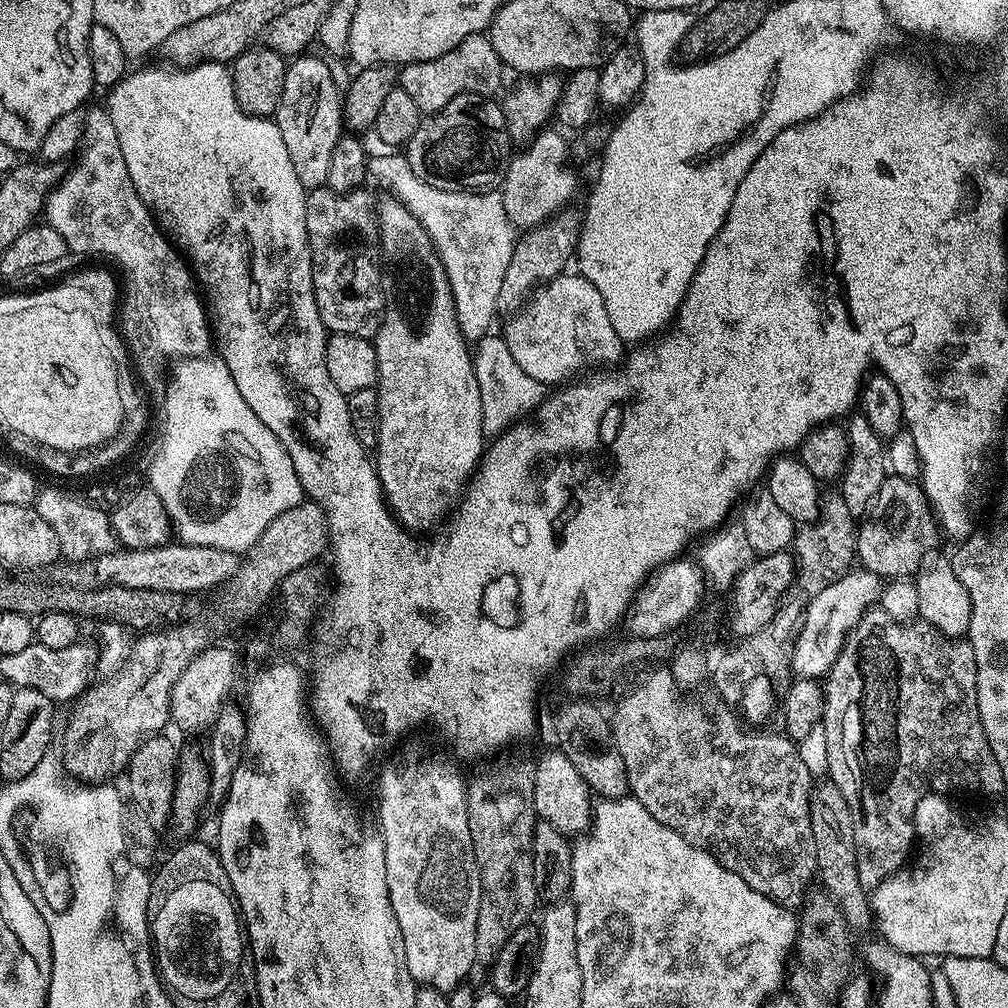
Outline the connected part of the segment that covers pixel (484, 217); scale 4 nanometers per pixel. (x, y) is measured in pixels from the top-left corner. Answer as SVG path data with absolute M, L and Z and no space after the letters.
M385 153L369 155L369 177L390 188L391 193L410 209L427 230L450 282L460 332L466 340L477 342L493 327L491 324L498 314L499 287L515 248L516 230L505 212L503 193L498 190L438 190L414 173L407 155Z

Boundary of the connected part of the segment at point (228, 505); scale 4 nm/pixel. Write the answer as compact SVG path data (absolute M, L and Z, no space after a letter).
M212 354L177 359L170 368L164 407L170 411L170 435L164 439L164 452L158 454L156 469L150 473L150 479L152 479L150 487L154 494L158 494L158 498L162 498L162 506L166 506L166 514L172 521L172 531L178 537L179 543L214 546L237 554L246 554L252 549L254 542L258 542L258 538L262 538L266 526L270 526L270 522L274 522L274 518L278 514L290 510L290 506L298 506L300 501L305 499L304 488L298 482L298 474L294 470L294 462L290 462L290 454L286 454L282 442L278 442L278 438L262 422L262 418L258 418L258 414L254 414L254 410L250 410L250 406L246 406L242 394L238 394L238 386L234 386L234 378L223 359Z

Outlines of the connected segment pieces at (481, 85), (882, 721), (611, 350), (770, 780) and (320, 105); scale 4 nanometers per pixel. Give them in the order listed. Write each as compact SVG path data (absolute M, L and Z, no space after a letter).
M481 34L458 42L458 46L454 46L454 50L446 50L442 58L430 58L430 62L403 65L398 72L398 87L410 94L414 106L418 106L422 114L431 114L442 110L446 102L462 94L495 97L495 92L501 91L500 79L504 75L506 69L501 64L494 46L489 42L487 35Z
M878 606L869 607L864 617L852 627L852 631L844 638L844 645L822 684L824 690L824 718L826 730L826 758L828 759L828 776L842 790L842 798L850 806L850 814L854 818L854 846L858 850L858 882L869 890L877 888L886 878L909 863L908 851L913 851L916 840L916 827L912 819L921 796L931 789L936 794L953 794L952 792L977 792L980 796L996 796L1005 791L1002 782L1002 770L998 766L998 758L994 758L994 750L990 750L990 742L986 738L986 730L982 726L982 718L978 710L978 690L976 689L976 663L974 650L967 639L956 639L942 634L932 624L923 622L905 622L890 618Z
M568 275L544 281L519 312L507 317L508 325L502 330L511 356L543 386L563 385L577 374L603 369L603 364L615 365L621 359L622 342L618 330L610 326L602 294L594 290L594 282L586 277Z
M667 671L660 672L657 676L648 676L637 688L632 688L622 695L612 710L612 716L609 715L609 728L616 749L620 752L619 760L624 763L629 793L638 802L642 802L642 806L646 806L646 810L650 810L650 814L654 814L654 818L662 822L662 826L670 826L670 830L682 834L682 838L686 838L688 844L709 852L719 864L734 870L734 874L738 874L747 884L754 886L758 894L778 902L784 908L799 909L809 895L813 887L812 880L814 884L817 875L814 830L810 830L810 798L814 777L810 770L806 770L806 762L802 762L797 741L791 740L788 735L779 731L776 733L768 732L772 730L749 730L734 711L733 705L731 708L726 701L719 700L715 691L707 690L708 692L702 693L701 696L683 696L679 691L683 692L675 683L670 682Z
M301 54L288 64L282 98L274 117L282 142L286 142L286 151L290 153L294 174L298 174L298 182L302 182L306 190L325 187L330 157L345 127L342 93L334 86L328 60L312 55Z

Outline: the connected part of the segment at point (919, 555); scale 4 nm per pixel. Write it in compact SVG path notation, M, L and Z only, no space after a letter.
M890 474L882 482L874 506L859 525L856 560L878 577L908 578L921 571L923 560L939 546L940 540L942 532L923 487L915 480Z

